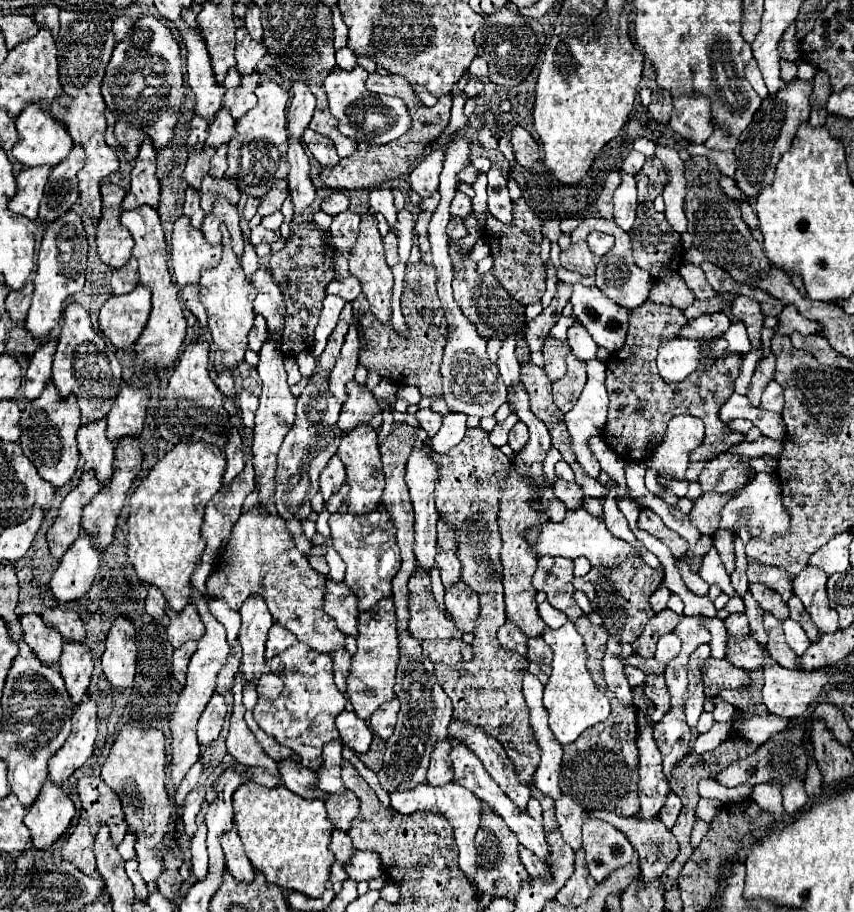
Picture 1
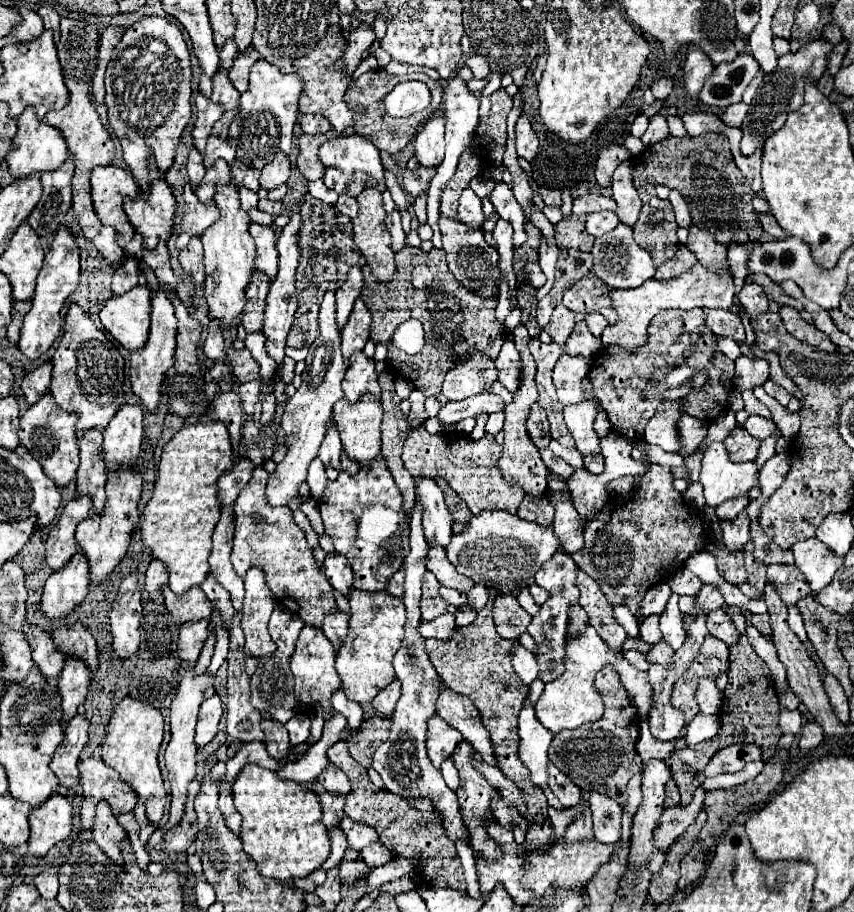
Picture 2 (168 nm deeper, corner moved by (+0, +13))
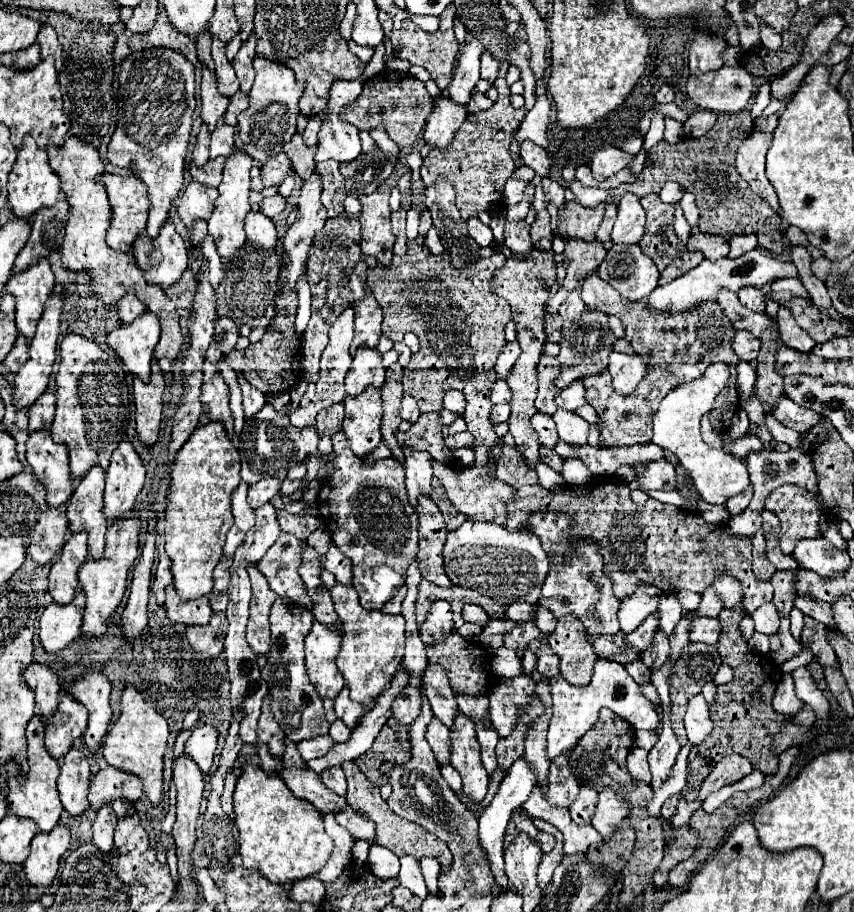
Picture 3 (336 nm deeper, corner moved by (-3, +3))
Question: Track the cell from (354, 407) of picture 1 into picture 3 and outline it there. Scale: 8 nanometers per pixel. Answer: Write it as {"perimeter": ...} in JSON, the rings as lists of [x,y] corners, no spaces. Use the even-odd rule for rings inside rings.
{"perimeter":[[[360,346],[354,354],[352,366],[346,374],[346,392],[348,396],[358,396],[362,394],[368,386],[382,388],[384,384],[384,366],[382,358],[376,350]]]}

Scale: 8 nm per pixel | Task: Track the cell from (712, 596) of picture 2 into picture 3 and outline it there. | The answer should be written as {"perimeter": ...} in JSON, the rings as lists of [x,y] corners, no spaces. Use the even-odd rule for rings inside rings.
{"perimeter":[[[720,574],[714,584],[712,584],[724,604],[724,608],[730,608],[730,606],[736,606],[740,600],[742,600],[742,588],[738,584],[736,578],[732,576],[726,576],[726,574]]]}

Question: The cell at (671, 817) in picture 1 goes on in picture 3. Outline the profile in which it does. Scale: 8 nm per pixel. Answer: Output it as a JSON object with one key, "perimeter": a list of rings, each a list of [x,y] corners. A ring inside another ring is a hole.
{"perimeter":[[[674,794],[674,796],[670,796],[670,798],[664,802],[660,816],[662,816],[664,820],[670,820],[670,818],[674,816],[674,812],[676,812],[676,804],[678,804],[678,802],[680,802],[680,794]]]}

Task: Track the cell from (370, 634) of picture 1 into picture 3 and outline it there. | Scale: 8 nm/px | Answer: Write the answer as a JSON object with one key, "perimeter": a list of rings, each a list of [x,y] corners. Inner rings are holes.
{"perimeter":[[[336,584],[332,588],[332,602],[340,620],[344,622],[342,648],[336,656],[340,674],[350,688],[350,698],[358,704],[372,704],[392,684],[392,674],[398,672],[404,656],[404,616],[384,614],[382,610],[364,610],[358,602],[358,592],[352,586]]]}

